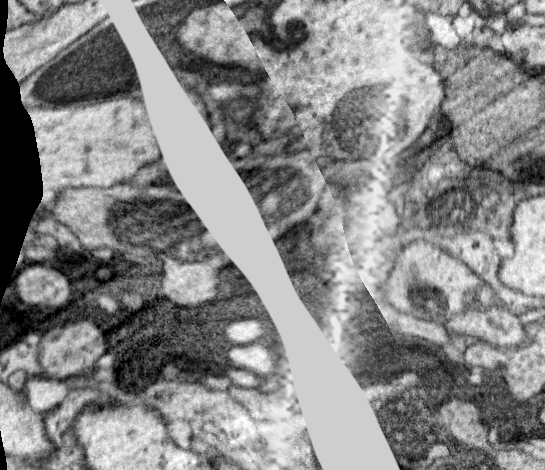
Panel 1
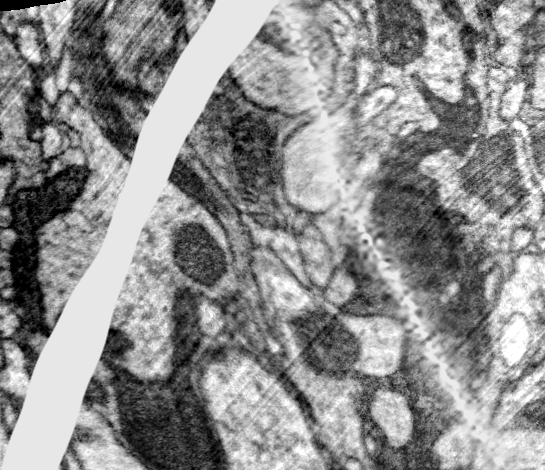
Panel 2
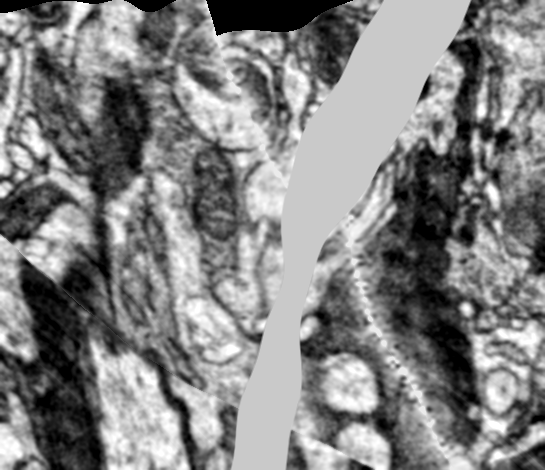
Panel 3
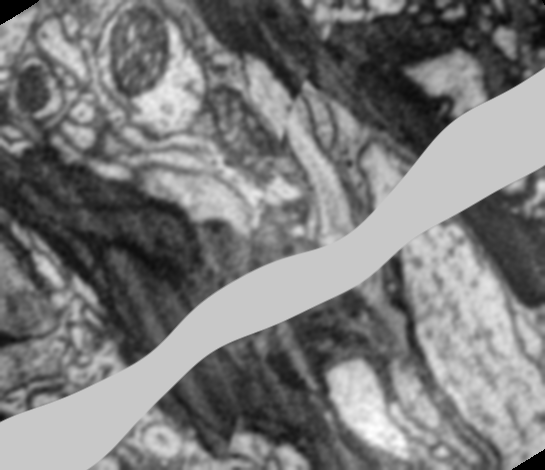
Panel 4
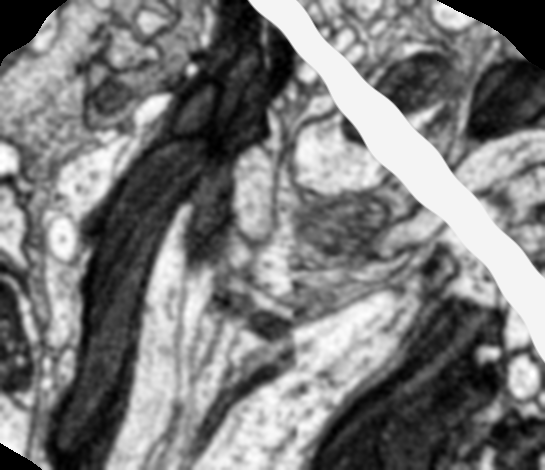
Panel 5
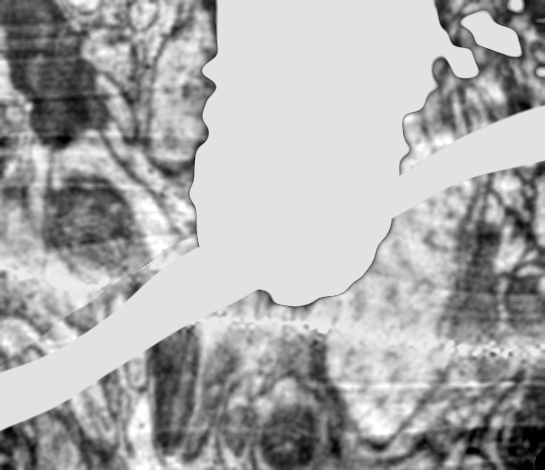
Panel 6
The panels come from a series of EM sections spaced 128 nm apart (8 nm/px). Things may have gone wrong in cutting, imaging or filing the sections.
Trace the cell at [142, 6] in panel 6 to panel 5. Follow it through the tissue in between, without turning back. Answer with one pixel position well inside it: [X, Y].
[353, 56]

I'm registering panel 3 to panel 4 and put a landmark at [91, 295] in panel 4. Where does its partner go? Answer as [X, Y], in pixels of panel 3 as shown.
[462, 259]

